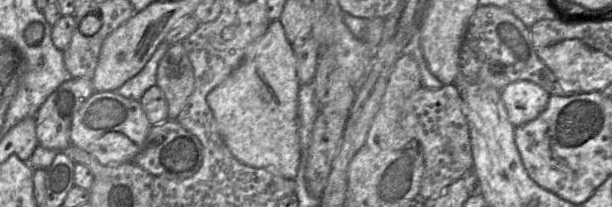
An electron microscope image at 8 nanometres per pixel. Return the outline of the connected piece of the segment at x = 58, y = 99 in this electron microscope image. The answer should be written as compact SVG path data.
M71 78L62 83L34 117L38 145L55 151L65 150L70 145L73 116L94 92L91 79Z

